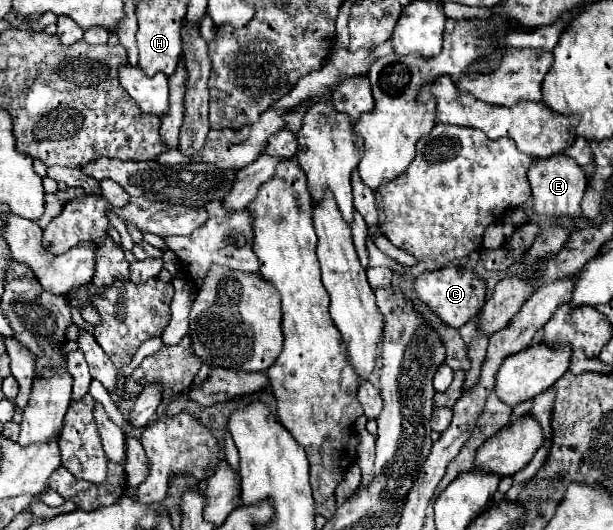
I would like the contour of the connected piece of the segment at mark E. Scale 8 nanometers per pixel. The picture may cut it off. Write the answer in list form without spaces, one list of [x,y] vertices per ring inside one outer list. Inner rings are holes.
[[[555,154],[553,158],[545,158],[545,160],[537,158],[533,160],[527,178],[533,190],[535,212],[545,216],[579,216],[579,204],[587,188],[587,176],[573,158],[565,154]]]

